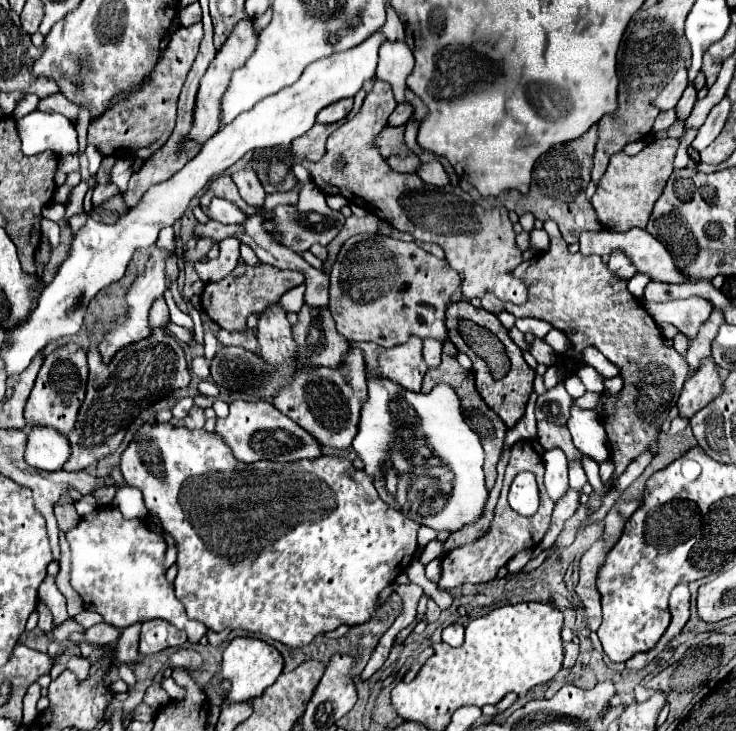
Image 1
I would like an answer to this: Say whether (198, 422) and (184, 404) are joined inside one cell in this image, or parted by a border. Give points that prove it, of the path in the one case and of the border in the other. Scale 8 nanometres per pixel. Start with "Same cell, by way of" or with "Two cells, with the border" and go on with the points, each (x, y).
Two cells, with the border (173, 417), (176, 417), (177, 419), (185, 418), (191, 412), (192, 406), (194, 405)

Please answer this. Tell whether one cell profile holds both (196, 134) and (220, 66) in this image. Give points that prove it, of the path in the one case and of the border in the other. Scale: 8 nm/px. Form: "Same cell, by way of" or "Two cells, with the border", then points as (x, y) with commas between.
Same cell, by way of (206, 118)

